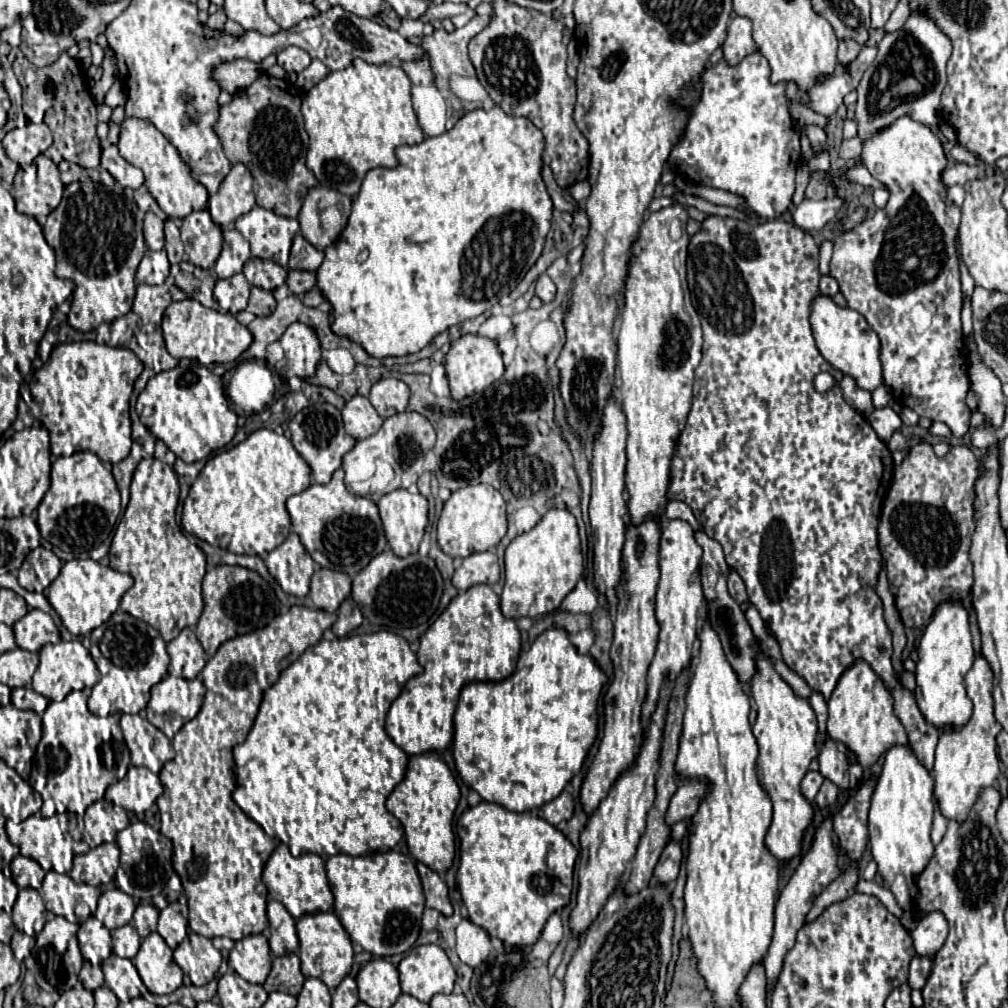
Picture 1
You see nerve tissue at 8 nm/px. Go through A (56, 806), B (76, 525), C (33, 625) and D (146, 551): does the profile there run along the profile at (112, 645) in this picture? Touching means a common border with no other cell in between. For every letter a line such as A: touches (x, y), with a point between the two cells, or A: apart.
A: touches (88, 708)
B: apart
C: apart
D: touches (146, 623)

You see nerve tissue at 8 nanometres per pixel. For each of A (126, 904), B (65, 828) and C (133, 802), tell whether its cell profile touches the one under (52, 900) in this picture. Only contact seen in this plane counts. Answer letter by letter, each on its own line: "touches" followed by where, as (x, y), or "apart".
A: touches (97, 901)
B: touches (57, 871)
C: apart

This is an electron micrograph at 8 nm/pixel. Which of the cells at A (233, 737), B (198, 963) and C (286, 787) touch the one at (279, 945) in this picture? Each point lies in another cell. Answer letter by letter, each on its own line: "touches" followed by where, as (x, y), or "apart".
A: touches (267, 915)
B: apart
C: apart

